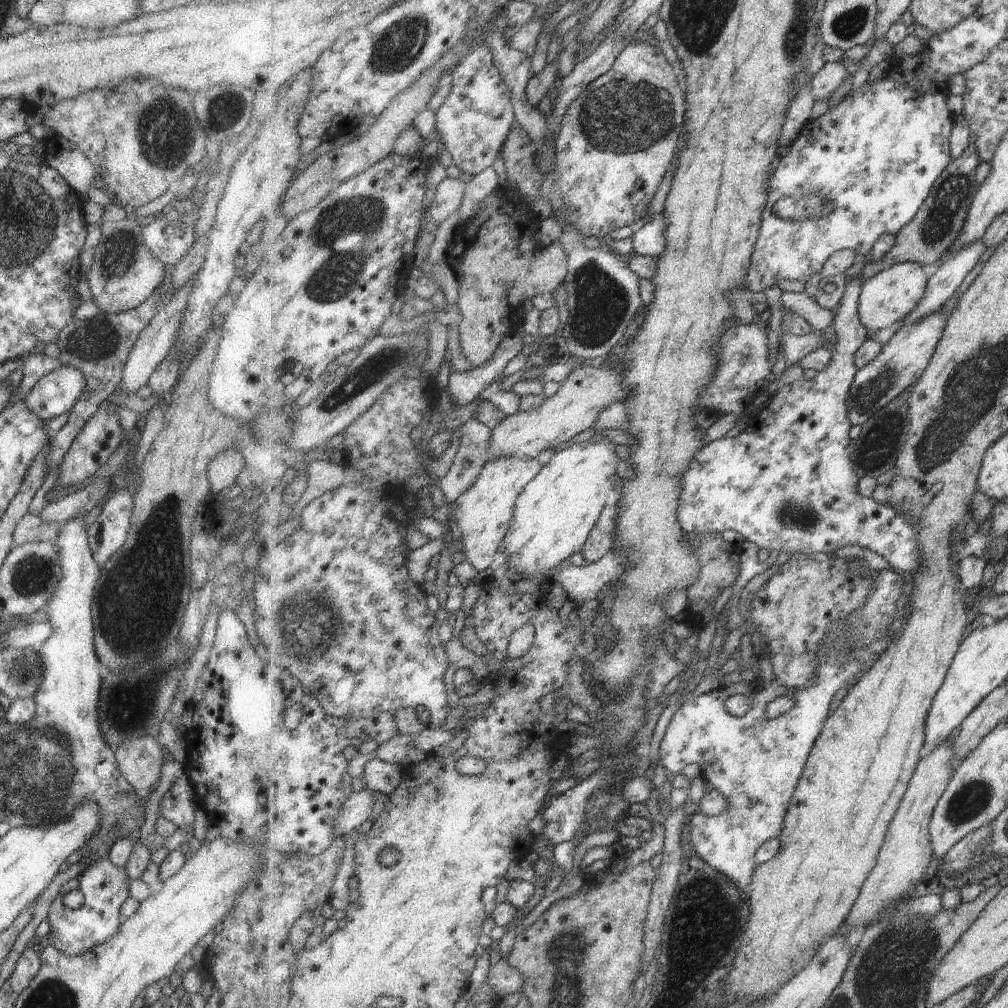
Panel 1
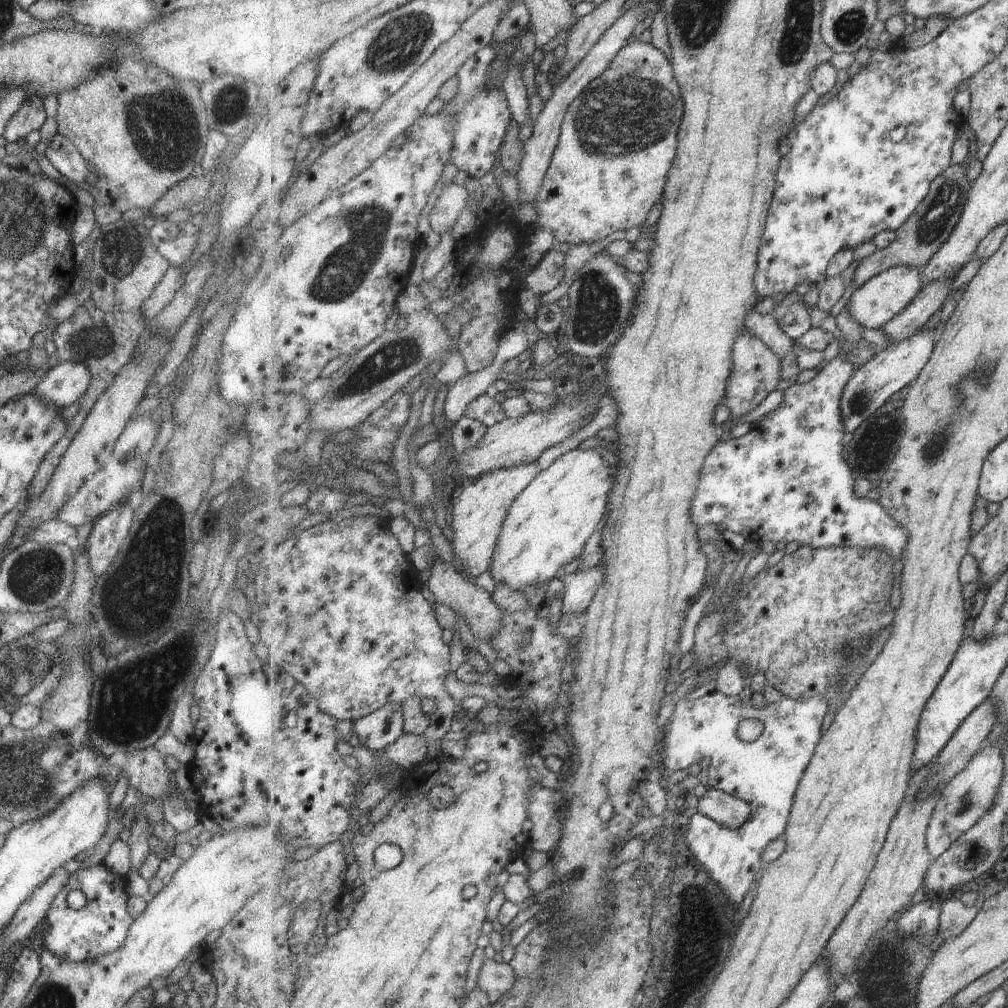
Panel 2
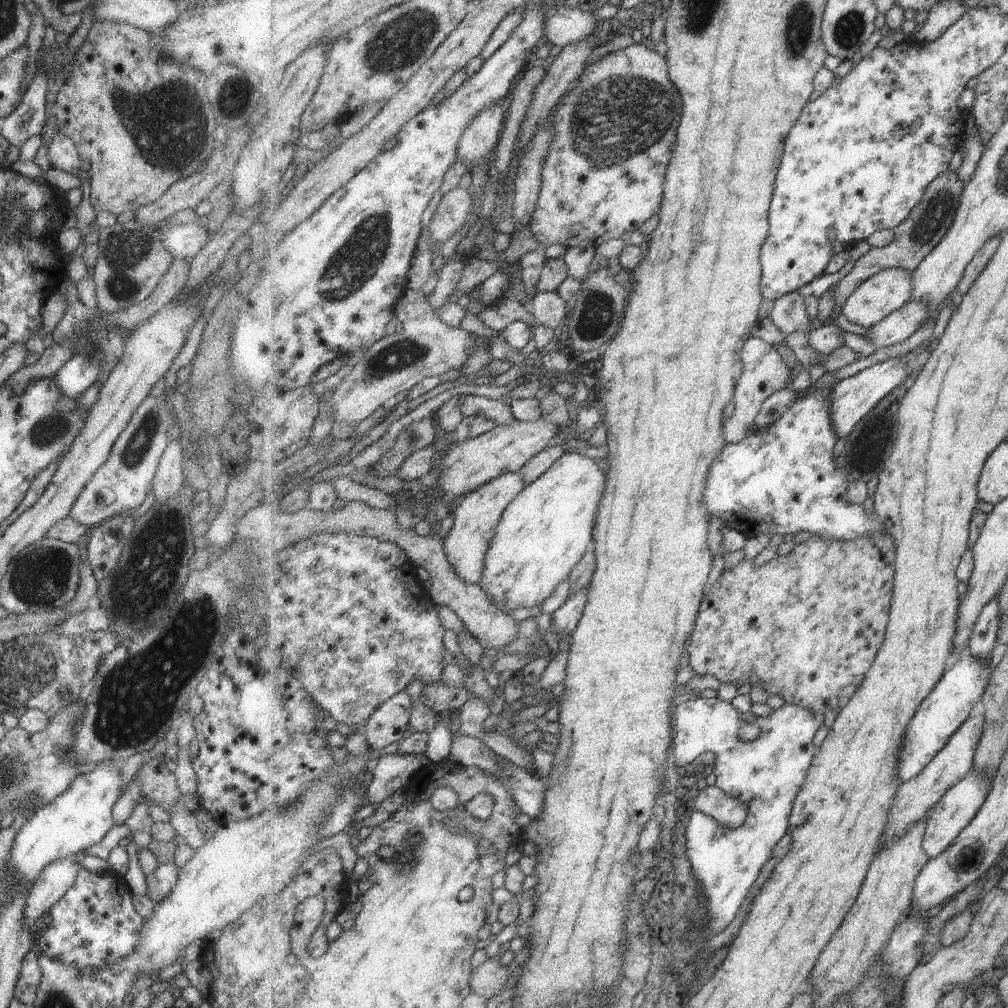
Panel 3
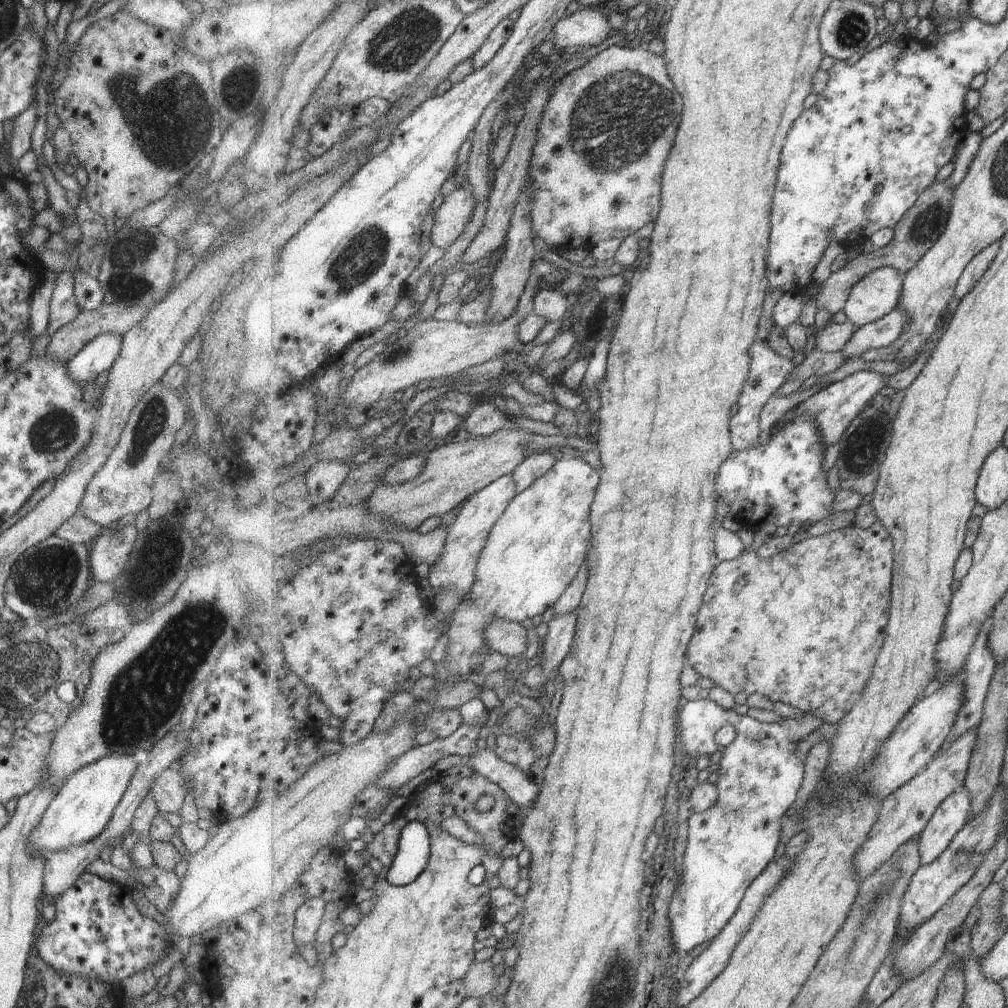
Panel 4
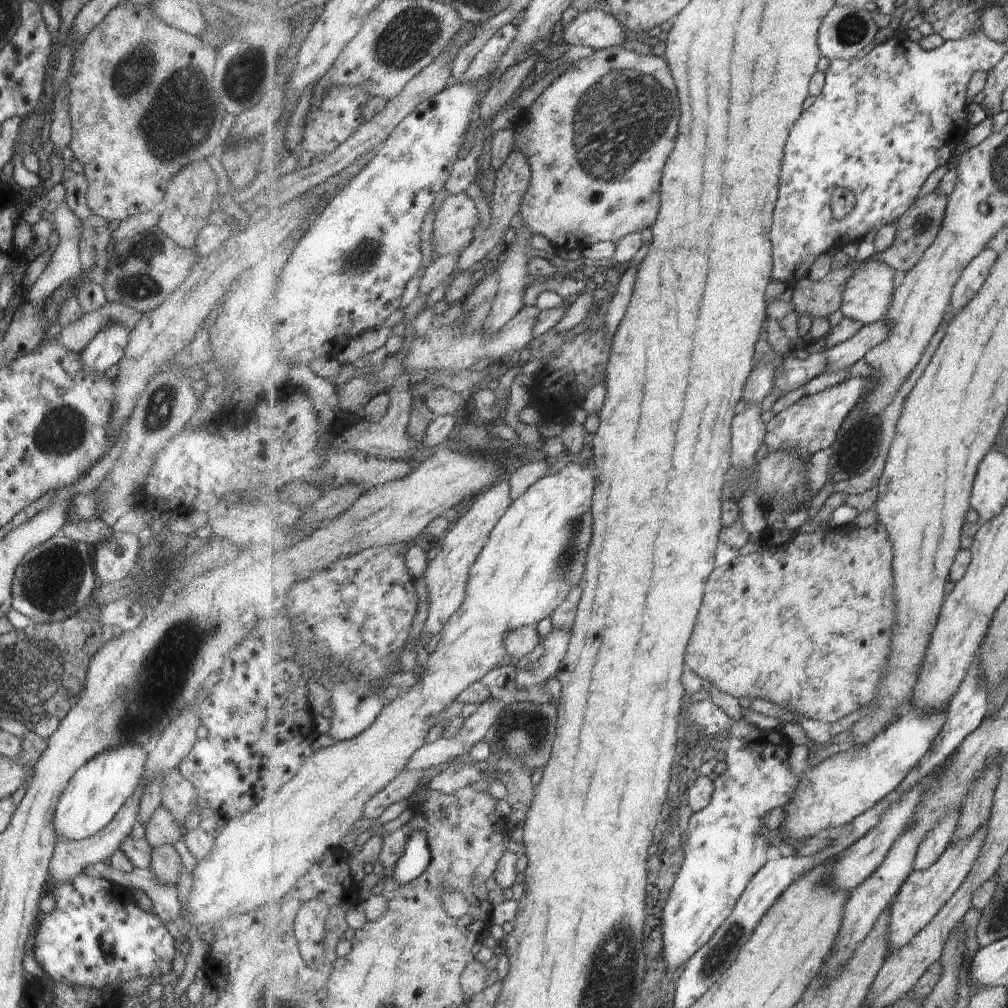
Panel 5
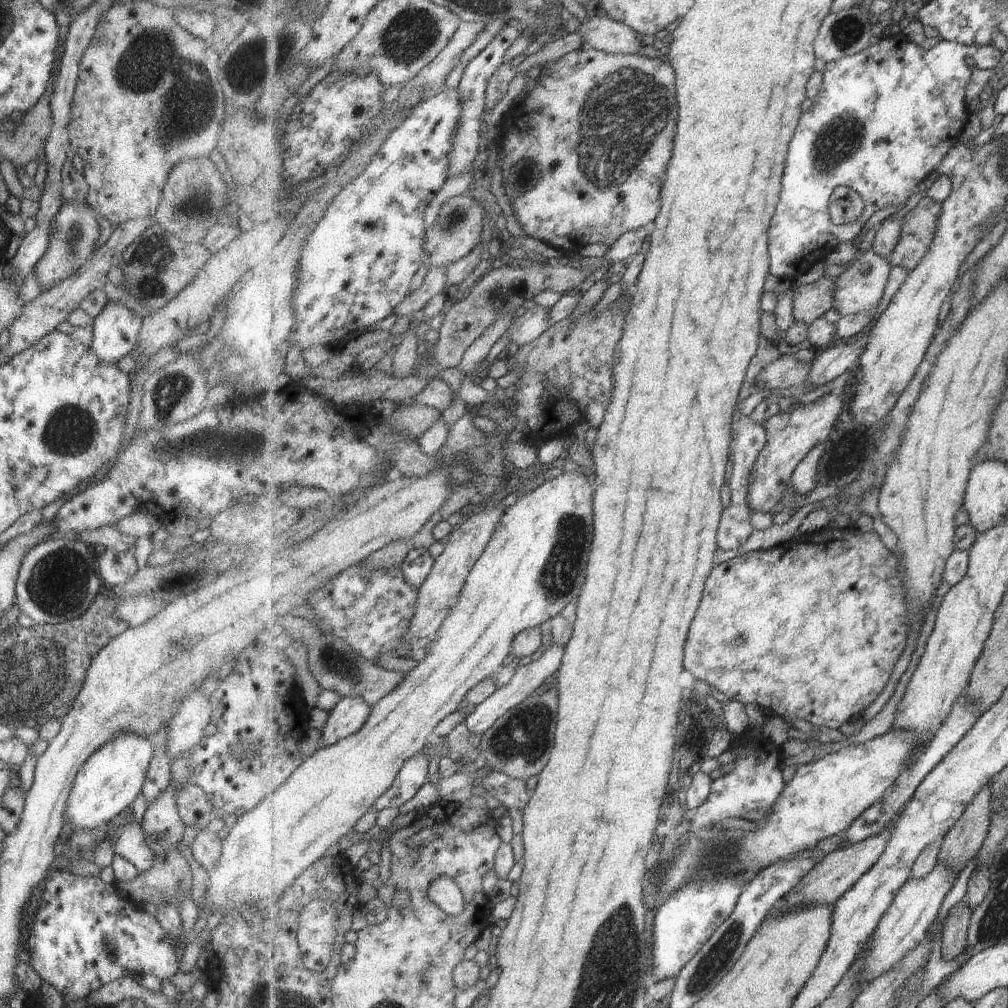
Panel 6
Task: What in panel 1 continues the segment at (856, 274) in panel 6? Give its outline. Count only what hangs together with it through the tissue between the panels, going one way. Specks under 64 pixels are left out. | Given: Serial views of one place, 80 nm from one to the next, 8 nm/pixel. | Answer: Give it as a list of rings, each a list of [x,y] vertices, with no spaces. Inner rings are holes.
[[[899,263],[865,281],[858,302],[861,322],[871,330],[897,328],[924,297],[931,270],[919,263]]]

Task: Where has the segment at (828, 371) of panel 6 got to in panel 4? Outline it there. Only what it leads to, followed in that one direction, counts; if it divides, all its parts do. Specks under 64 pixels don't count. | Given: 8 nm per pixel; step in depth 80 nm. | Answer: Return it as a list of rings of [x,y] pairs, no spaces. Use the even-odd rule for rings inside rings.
[[[897,308],[881,320],[859,327],[841,352],[846,360],[853,360],[868,350],[889,346],[901,336],[909,323],[908,315]]]

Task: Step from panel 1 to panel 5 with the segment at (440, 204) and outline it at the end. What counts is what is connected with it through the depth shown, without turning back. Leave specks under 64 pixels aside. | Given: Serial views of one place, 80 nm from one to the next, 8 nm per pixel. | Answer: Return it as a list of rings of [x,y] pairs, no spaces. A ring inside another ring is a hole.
[[[459,193],[447,196],[437,210],[431,233],[431,248],[437,258],[449,256],[449,254],[461,255],[473,242],[473,239],[479,233],[475,229],[475,226],[479,225],[479,212],[477,210],[475,202],[467,194]]]

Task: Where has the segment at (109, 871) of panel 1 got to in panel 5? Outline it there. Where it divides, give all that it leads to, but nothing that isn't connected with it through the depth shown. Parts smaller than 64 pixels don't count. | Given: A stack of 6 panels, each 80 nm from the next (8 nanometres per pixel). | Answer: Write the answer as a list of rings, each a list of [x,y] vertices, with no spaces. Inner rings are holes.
[[[81,872],[70,881],[50,883],[44,893],[53,898],[55,906],[49,913],[43,913],[43,919],[33,936],[33,954],[44,976],[51,981],[101,989],[106,984],[135,977],[151,977],[157,982],[159,976],[171,972],[175,956],[174,939],[158,916],[137,907],[132,890]]]

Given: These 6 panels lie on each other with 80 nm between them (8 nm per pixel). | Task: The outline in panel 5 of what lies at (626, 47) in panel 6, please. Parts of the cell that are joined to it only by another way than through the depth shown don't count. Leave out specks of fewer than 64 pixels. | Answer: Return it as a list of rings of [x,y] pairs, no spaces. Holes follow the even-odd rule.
[[[598,8],[579,14],[565,31],[558,31],[558,39],[569,44],[582,44],[592,49],[612,49],[627,40],[623,25],[610,13]]]

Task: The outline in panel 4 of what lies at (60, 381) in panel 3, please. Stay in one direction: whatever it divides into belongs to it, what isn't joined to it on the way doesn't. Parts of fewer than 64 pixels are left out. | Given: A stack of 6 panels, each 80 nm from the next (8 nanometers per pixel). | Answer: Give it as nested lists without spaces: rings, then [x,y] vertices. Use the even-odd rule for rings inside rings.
[[[115,333],[94,336],[65,364],[68,375],[78,383],[93,381],[117,358],[122,337]]]

